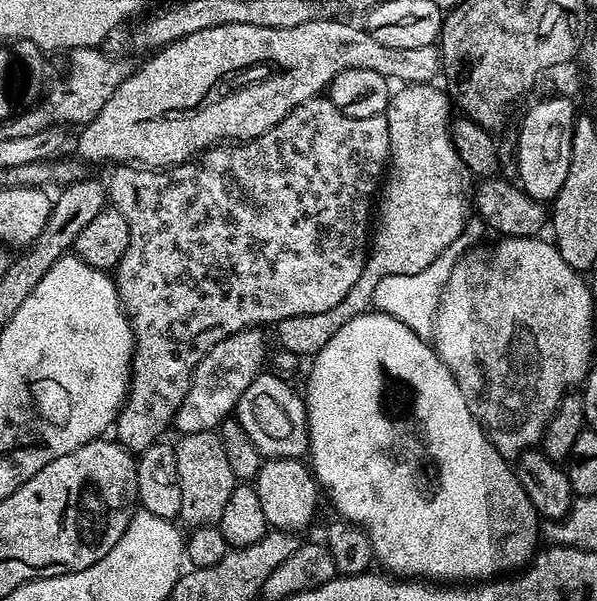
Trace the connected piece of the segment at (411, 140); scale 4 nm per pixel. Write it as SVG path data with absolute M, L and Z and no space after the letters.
M407 83L399 89L396 88L388 99L385 116L389 127L391 155L389 168L377 197L379 222L376 225L374 222L374 232L369 237L369 252L365 267L361 271L361 279L353 283L353 288L345 294L345 299L341 299L341 303L337 303L337 307L329 307L329 311L324 313L290 317L278 322L274 326L275 337L285 352L304 359L319 353L321 347L345 323L349 323L349 319L368 312L369 306L375 300L377 283L381 283L385 275L417 275L417 271L425 271L425 267L429 267L429 263L433 263L433 259L437 259L437 255L441 255L445 247L449 247L449 243L453 243L453 239L457 239L461 231L468 228L467 212L470 214L473 209L473 175L465 167L465 163L461 163L451 142L453 102L442 88L439 90L434 89L435 87L431 83Z

